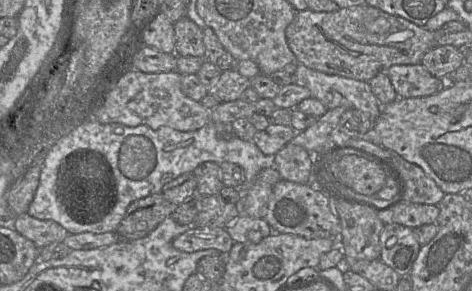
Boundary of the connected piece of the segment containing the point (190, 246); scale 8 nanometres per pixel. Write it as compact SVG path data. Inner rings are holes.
M191 227L172 241L175 249L186 253L216 249L228 254L234 243L226 228L219 227Z

